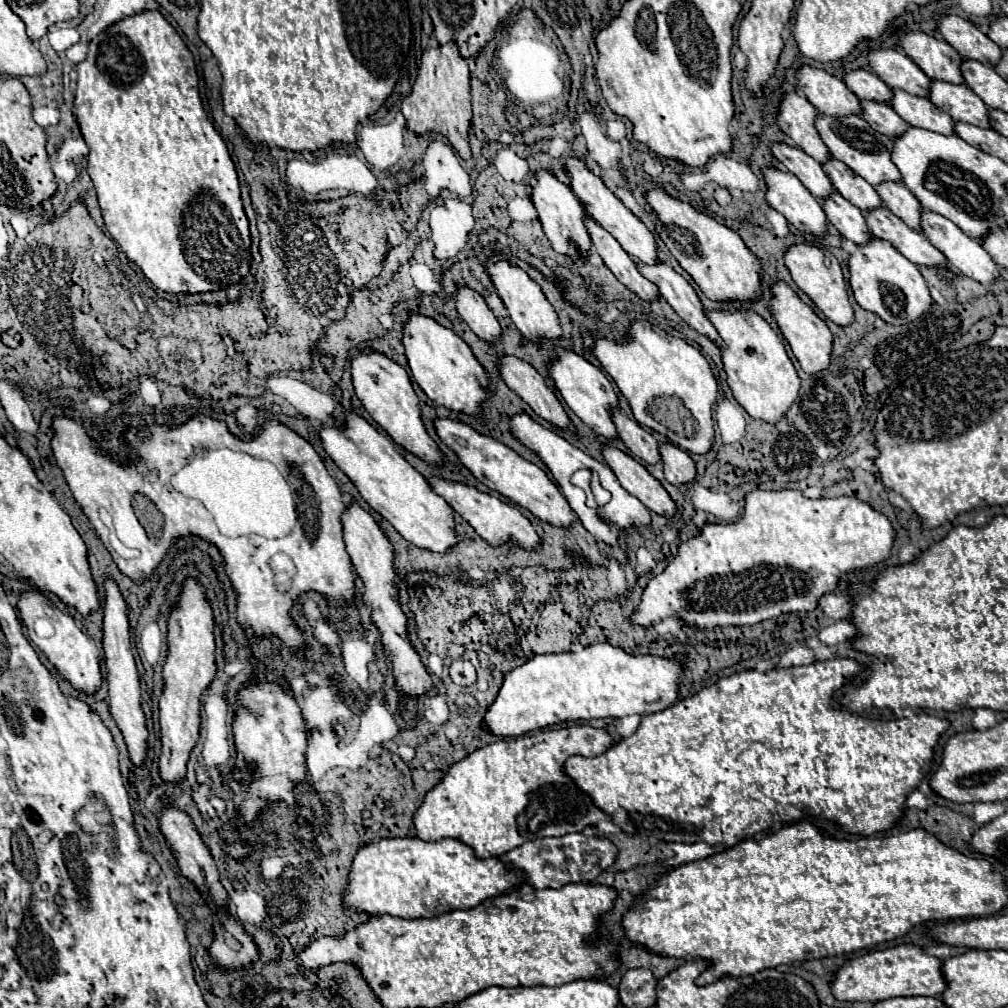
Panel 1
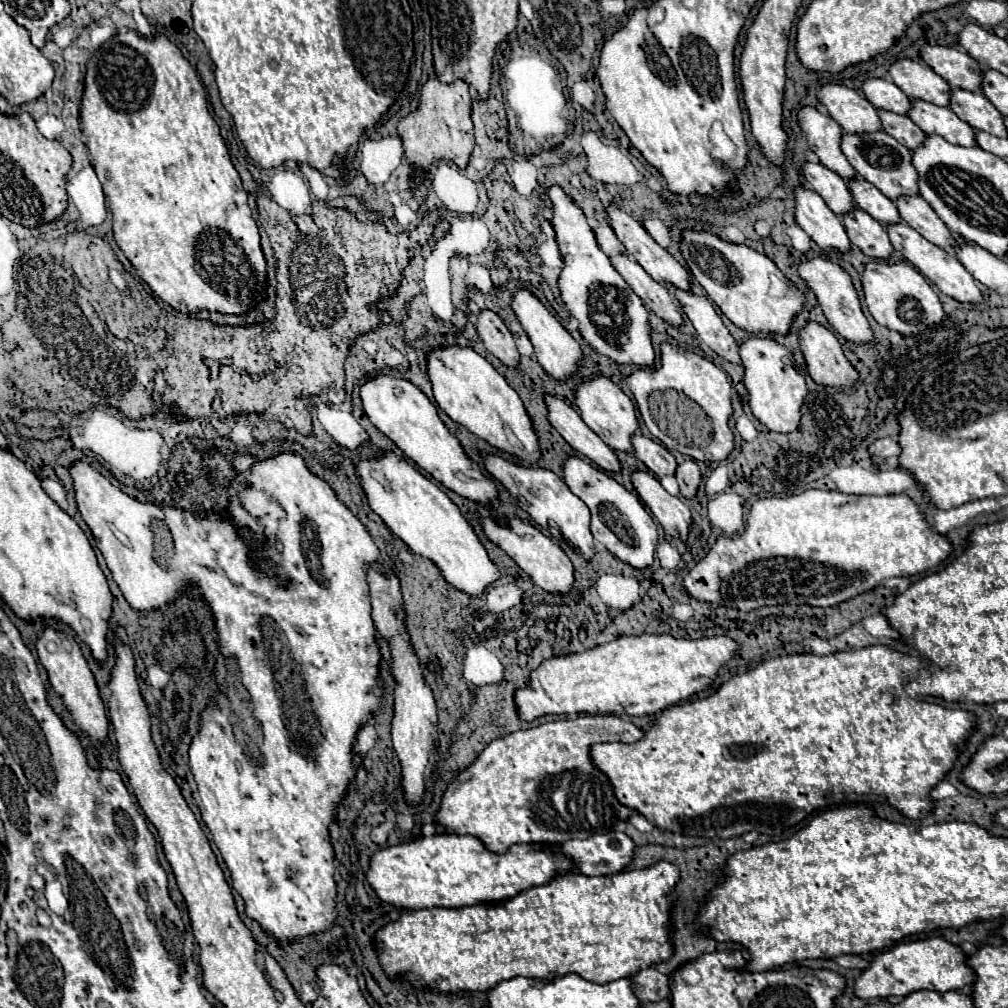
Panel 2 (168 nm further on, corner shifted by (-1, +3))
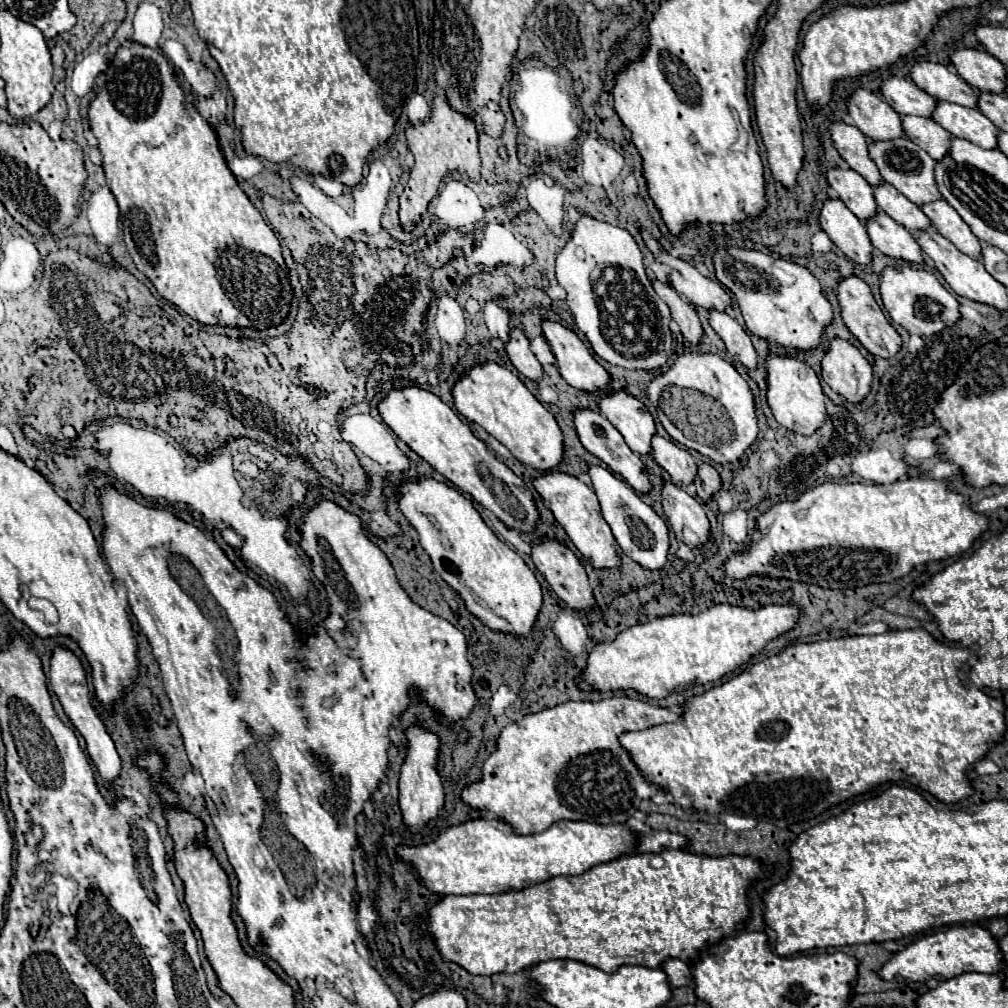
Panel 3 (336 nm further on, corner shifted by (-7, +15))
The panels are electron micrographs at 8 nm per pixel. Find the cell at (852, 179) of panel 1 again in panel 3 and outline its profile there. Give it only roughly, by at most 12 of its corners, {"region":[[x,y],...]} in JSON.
{"region":[[894,186],[874,190],[878,208],[910,232],[928,230],[928,216]]}

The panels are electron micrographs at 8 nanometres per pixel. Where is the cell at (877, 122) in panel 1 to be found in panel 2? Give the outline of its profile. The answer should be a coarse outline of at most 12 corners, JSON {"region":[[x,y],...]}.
{"region":[[878,110],[882,130],[908,150],[924,132],[902,114]]}

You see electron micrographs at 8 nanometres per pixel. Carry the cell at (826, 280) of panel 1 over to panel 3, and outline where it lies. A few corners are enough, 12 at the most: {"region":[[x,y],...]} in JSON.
{"region":[[848,276],[838,286],[844,324],[878,358],[902,346],[868,284]]}

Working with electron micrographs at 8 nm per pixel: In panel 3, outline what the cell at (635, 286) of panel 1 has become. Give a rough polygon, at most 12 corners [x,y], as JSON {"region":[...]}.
{"region":[[654,282],[656,294],[668,304],[672,320],[692,346],[704,330],[694,306],[676,290]]}

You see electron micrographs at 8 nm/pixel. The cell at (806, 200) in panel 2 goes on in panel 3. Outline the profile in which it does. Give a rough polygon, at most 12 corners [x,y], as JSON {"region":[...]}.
{"region":[[826,200],[820,226],[854,262],[872,264],[866,226],[842,200]]}

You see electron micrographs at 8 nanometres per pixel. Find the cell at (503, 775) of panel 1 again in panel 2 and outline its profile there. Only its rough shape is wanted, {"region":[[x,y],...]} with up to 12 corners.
{"region":[[618,716],[492,740],[436,824],[494,854],[610,832],[632,812],[590,764]]}

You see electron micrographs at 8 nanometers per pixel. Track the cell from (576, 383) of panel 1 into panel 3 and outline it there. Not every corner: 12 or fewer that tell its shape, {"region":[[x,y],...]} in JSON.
{"region":[[620,390],[600,412],[632,452],[652,452],[656,424],[640,400]]}

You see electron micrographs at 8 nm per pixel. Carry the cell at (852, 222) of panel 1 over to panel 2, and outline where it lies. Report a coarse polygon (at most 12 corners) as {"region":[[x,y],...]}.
{"region":[[854,206],[840,216],[846,234],[870,258],[890,258],[878,220]]}

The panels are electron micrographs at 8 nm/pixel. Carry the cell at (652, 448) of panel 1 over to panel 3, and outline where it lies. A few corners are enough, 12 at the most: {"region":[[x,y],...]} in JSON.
{"region":[[654,436],[654,460],[674,484],[694,482],[698,464],[688,450]]}

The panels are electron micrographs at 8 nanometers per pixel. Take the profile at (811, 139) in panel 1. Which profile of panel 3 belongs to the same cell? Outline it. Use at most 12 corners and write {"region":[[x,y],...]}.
{"region":[[830,126],[836,150],[872,186],[884,182],[858,128]]}

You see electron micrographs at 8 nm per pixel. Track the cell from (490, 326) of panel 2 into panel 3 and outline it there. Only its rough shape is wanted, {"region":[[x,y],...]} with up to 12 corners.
{"region":[[518,328],[510,332],[506,352],[522,376],[542,378],[540,362]]}

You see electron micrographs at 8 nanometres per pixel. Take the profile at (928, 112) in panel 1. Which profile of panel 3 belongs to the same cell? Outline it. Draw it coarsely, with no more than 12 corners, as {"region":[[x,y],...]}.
{"region":[[938,102],[932,118],[956,138],[998,148],[1000,130],[980,110]]}

